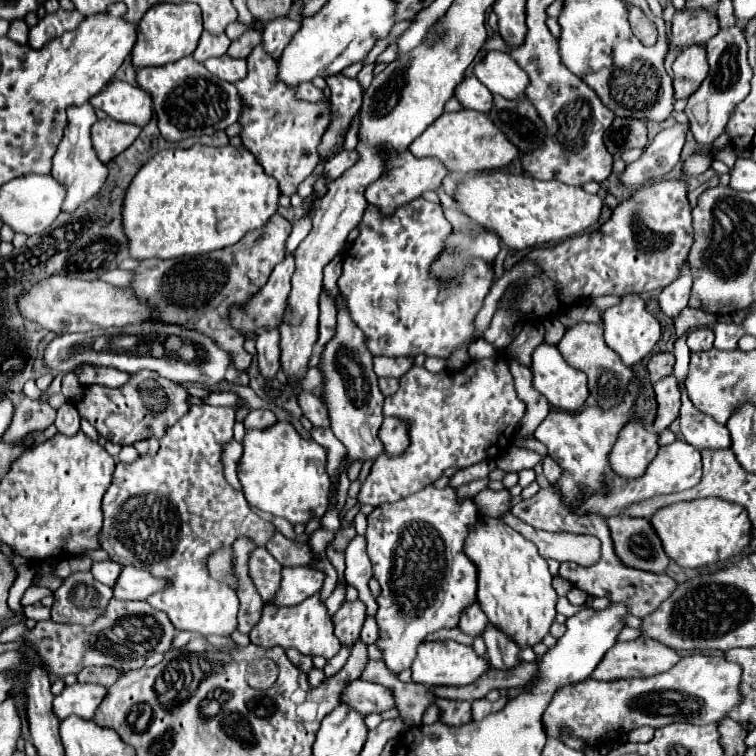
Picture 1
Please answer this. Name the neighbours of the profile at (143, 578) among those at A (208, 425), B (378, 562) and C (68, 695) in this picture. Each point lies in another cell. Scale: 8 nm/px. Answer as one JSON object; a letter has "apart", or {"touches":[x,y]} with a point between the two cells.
{"A":{"touches":[151,575]},"B":"apart","C":"apart"}

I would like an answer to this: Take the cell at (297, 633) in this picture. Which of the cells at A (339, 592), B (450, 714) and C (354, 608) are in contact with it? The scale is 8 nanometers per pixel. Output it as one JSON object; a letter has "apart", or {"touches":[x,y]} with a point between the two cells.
{"A":{"touches":[327,610]},"B":"apart","C":{"touches":[333,631]}}

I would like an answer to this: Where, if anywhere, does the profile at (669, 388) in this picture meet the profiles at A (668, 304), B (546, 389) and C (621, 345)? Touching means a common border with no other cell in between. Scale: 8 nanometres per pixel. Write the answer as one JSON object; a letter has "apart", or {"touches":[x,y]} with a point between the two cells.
{"A":"apart","B":"apart","C":"apart"}

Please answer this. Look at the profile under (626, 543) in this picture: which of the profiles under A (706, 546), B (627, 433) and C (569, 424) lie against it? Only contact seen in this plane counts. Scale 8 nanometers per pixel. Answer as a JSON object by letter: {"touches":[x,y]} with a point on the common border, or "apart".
{"A":{"touches":[659,539]},"B":"apart","C":{"touches":[615,515]}}

